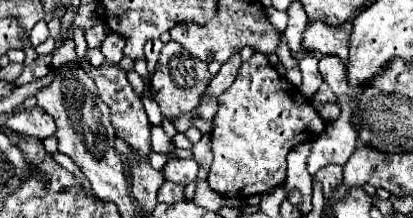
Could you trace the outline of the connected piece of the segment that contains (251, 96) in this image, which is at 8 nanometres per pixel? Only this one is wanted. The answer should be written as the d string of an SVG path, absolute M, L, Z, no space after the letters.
M255 52L251 60L243 62L235 84L217 98L219 110L213 120L213 164L209 170L209 186L225 198L247 198L253 194L263 194L271 186L285 182L285 156L289 150L301 142L309 142L325 130L323 118L309 106L303 104L303 94L269 64L267 56Z

